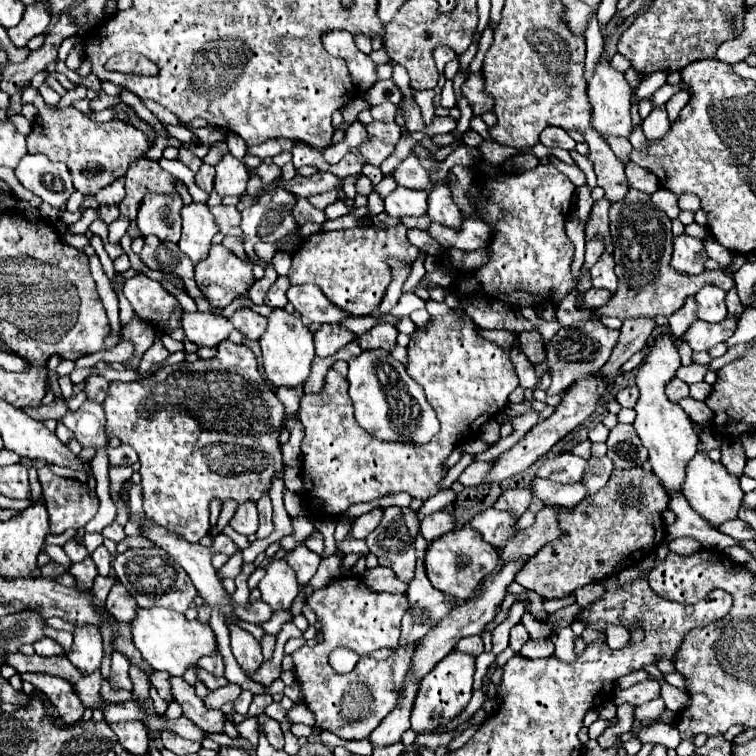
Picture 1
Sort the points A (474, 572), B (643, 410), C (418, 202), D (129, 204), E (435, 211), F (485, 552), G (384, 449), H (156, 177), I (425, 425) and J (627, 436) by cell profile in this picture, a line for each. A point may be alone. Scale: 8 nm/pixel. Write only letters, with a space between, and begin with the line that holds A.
A F
B
C
D H
E
G
I
J

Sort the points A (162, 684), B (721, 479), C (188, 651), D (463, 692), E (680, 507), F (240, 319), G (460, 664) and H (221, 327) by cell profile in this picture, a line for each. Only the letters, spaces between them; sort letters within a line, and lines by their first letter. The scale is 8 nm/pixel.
A
B
C
D G
E
F
H

